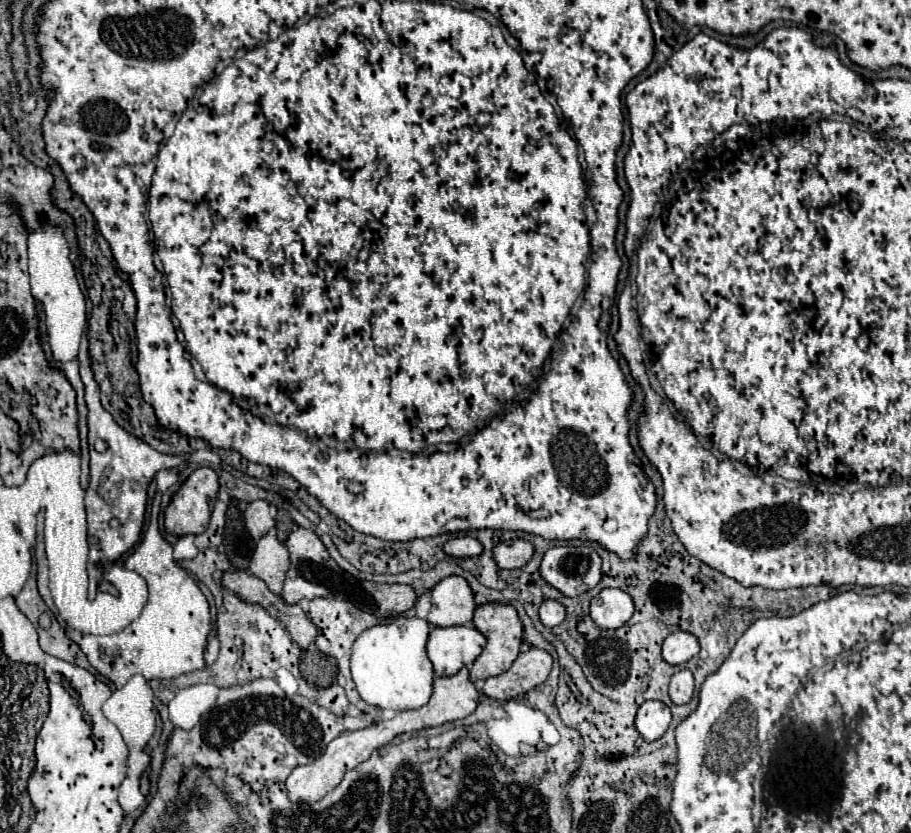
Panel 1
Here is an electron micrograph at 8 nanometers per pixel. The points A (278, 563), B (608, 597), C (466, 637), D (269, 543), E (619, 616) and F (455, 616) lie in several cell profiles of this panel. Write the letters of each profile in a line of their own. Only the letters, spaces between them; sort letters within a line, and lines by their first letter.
A D
B E
C
F

